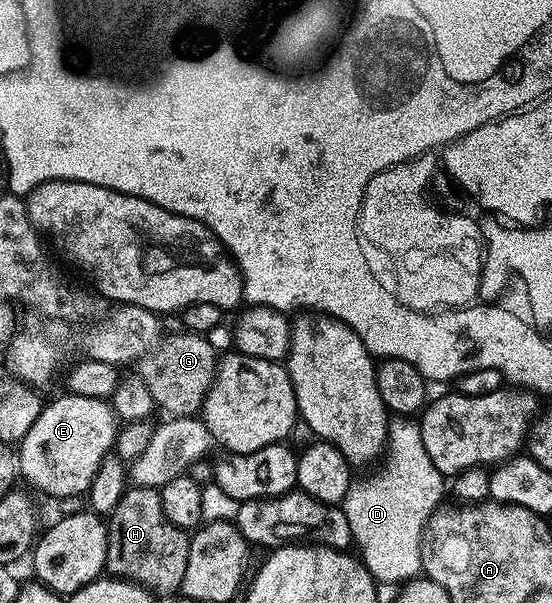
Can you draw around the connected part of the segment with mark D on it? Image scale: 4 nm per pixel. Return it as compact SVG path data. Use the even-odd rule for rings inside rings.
M397 417L389 424L385 475L363 483L354 482L345 495L343 510L351 525L356 554L378 584L404 585L420 576L421 539L434 511L447 495L446 476L435 469L435 461L423 446L420 422Z

